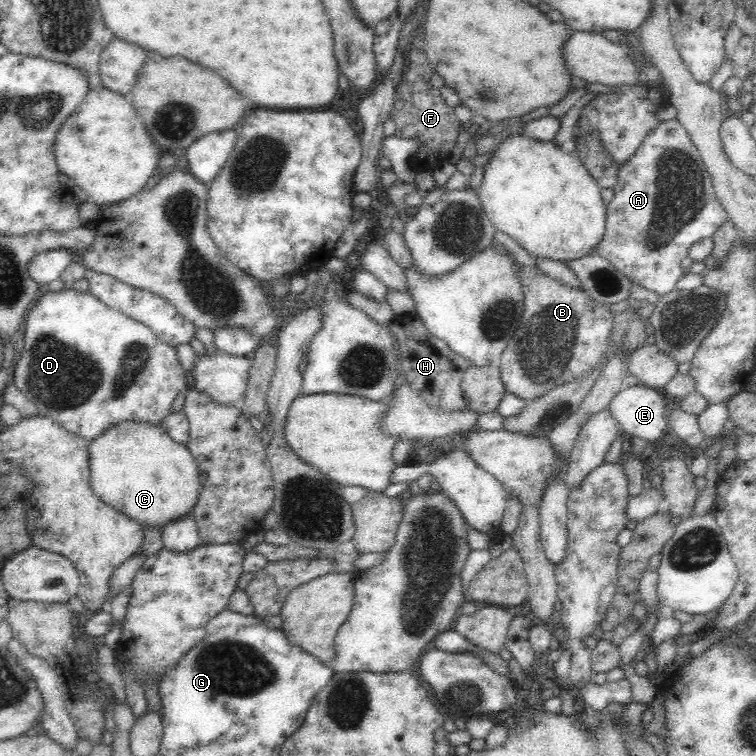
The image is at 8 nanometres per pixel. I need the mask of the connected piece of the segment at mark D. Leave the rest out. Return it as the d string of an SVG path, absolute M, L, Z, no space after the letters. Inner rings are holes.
M69 285L59 291L43 289L36 302L30 306L26 316L27 318L24 325L24 347L21 354L17 354L9 382L16 386L18 390L22 391L24 396L36 406L38 414L54 419L66 430L78 434L81 438L85 438L86 441L96 438L102 430L106 430L106 428L110 428L110 426L114 426L114 424L118 424L118 422L126 422L126 420L151 422L152 424L161 423L164 417L171 414L172 403L178 398L178 394L180 394L184 388L188 388L188 372L184 370L184 367L180 364L176 349L173 346L160 340L150 330L149 326L132 320L114 307L106 306L106 304L100 302L98 298L89 292L82 292Z

